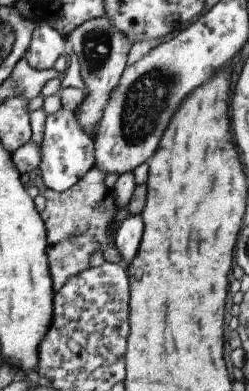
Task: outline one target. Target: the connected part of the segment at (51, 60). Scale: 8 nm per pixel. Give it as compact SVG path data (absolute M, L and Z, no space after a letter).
M44 20L38 22L27 59L34 70L50 70L56 66L56 60L66 52L67 39Z

